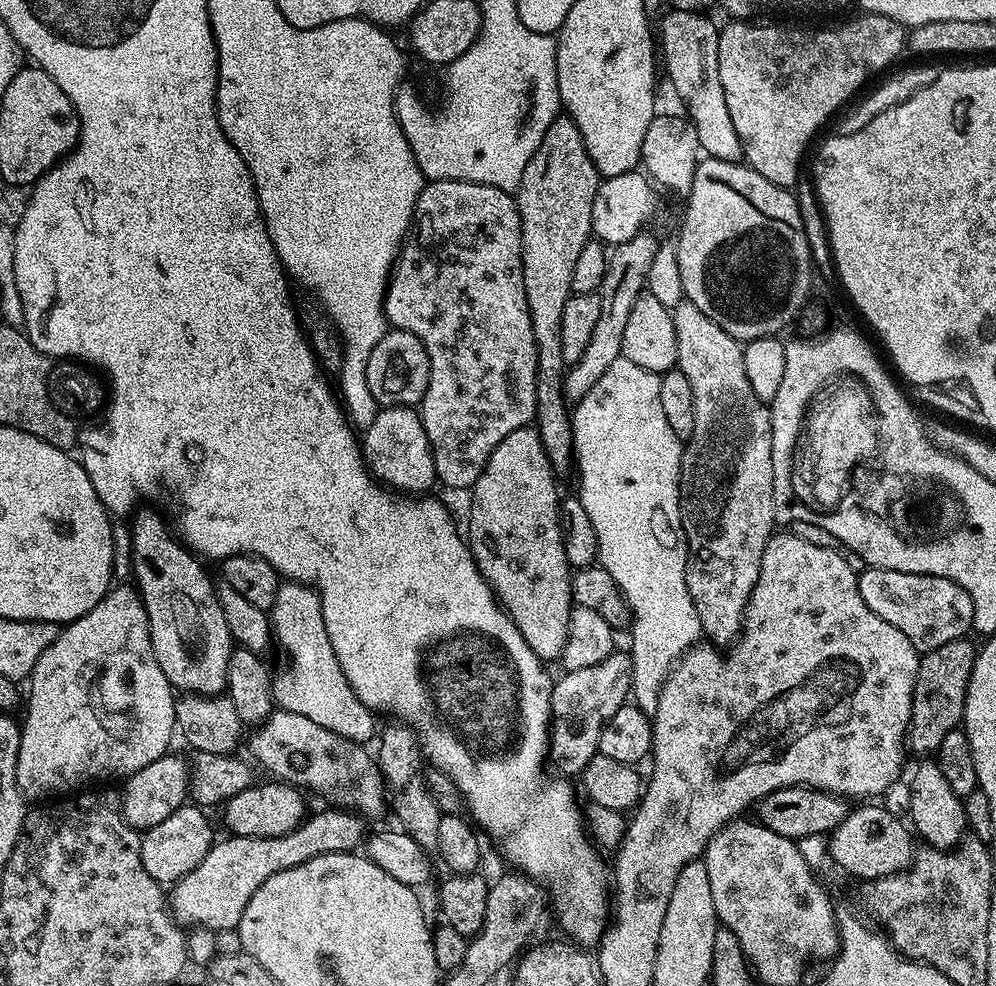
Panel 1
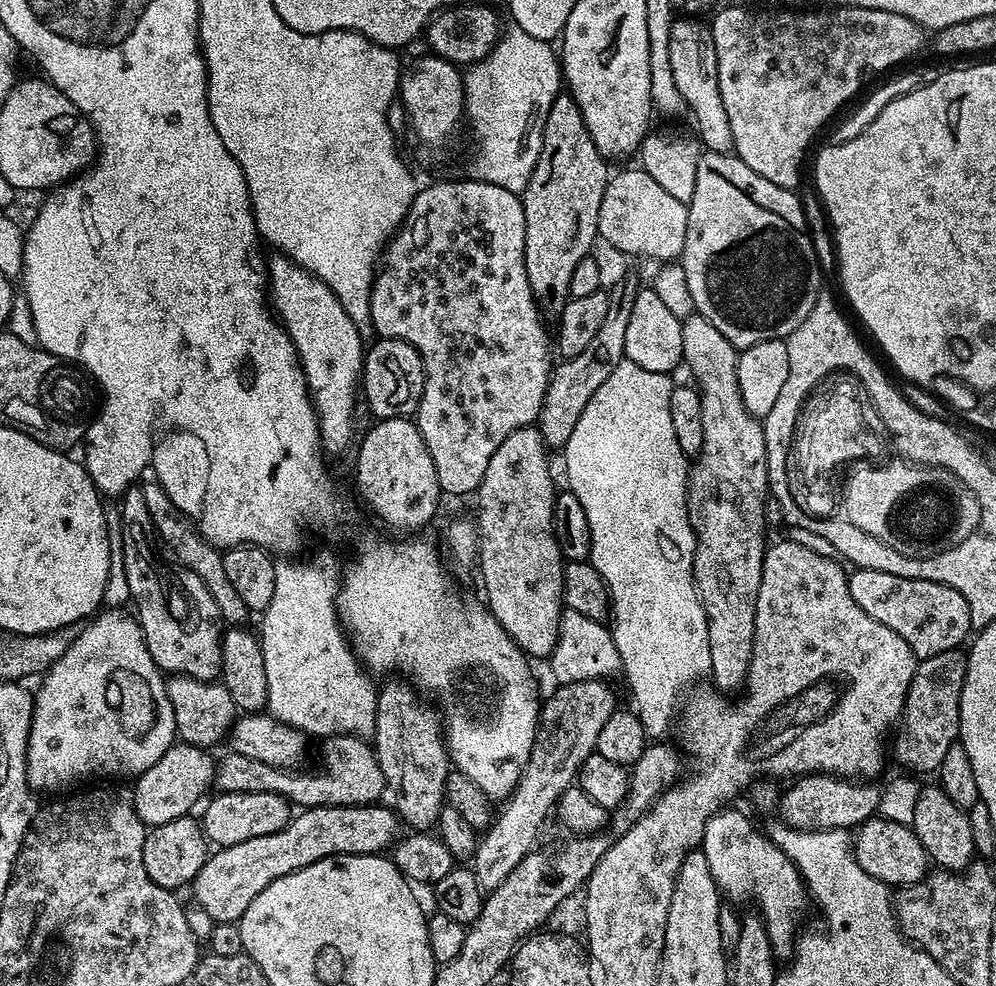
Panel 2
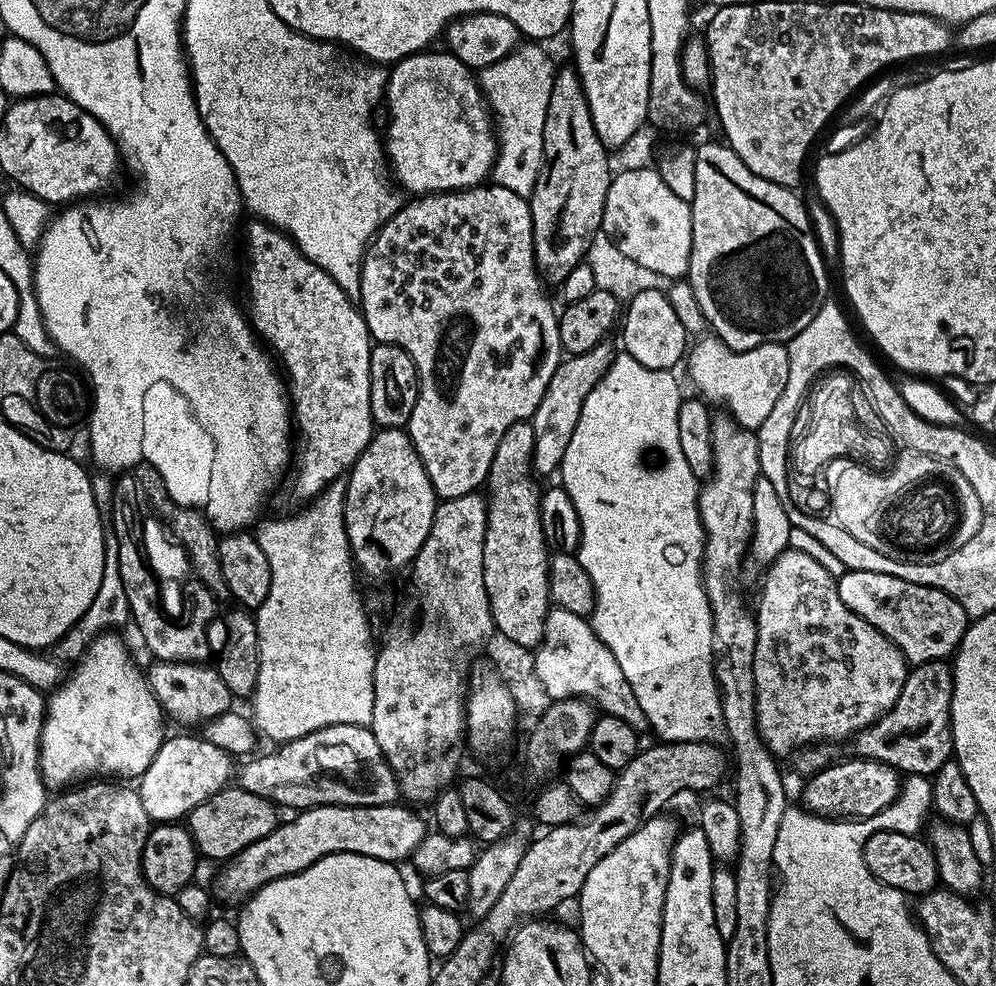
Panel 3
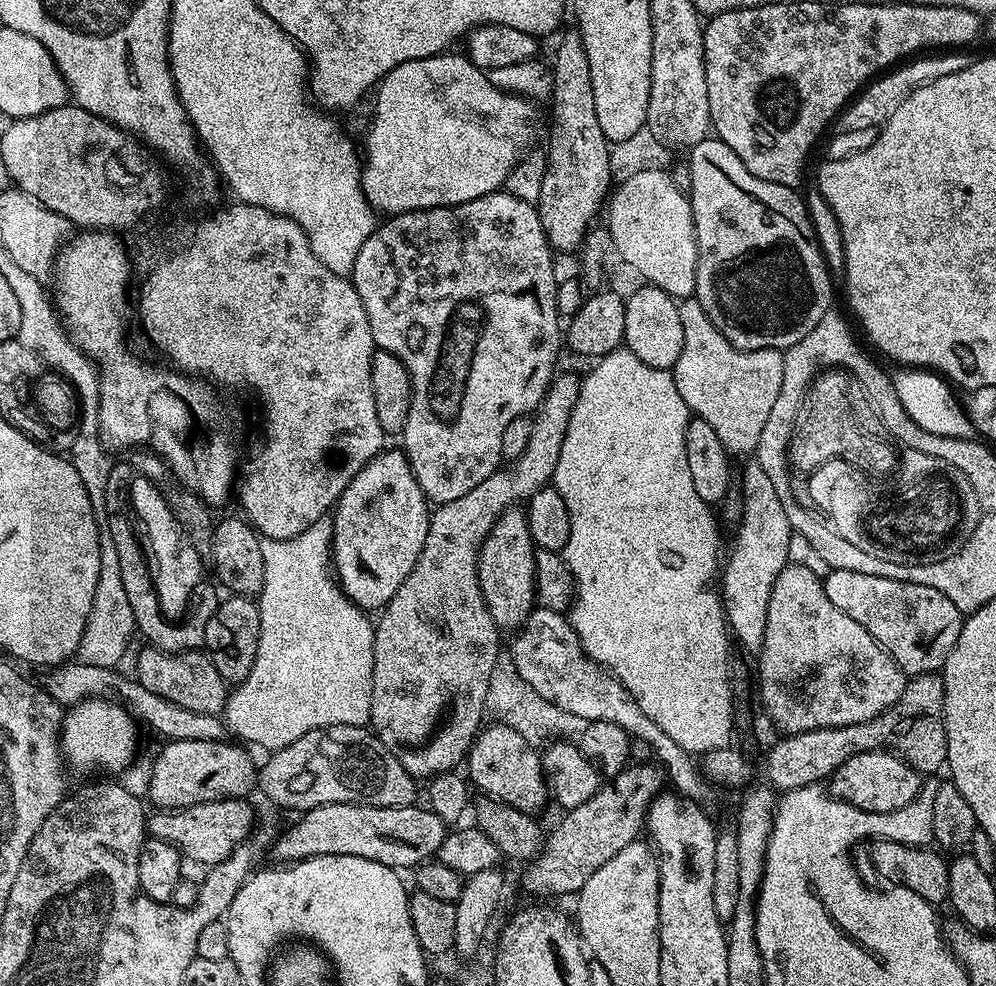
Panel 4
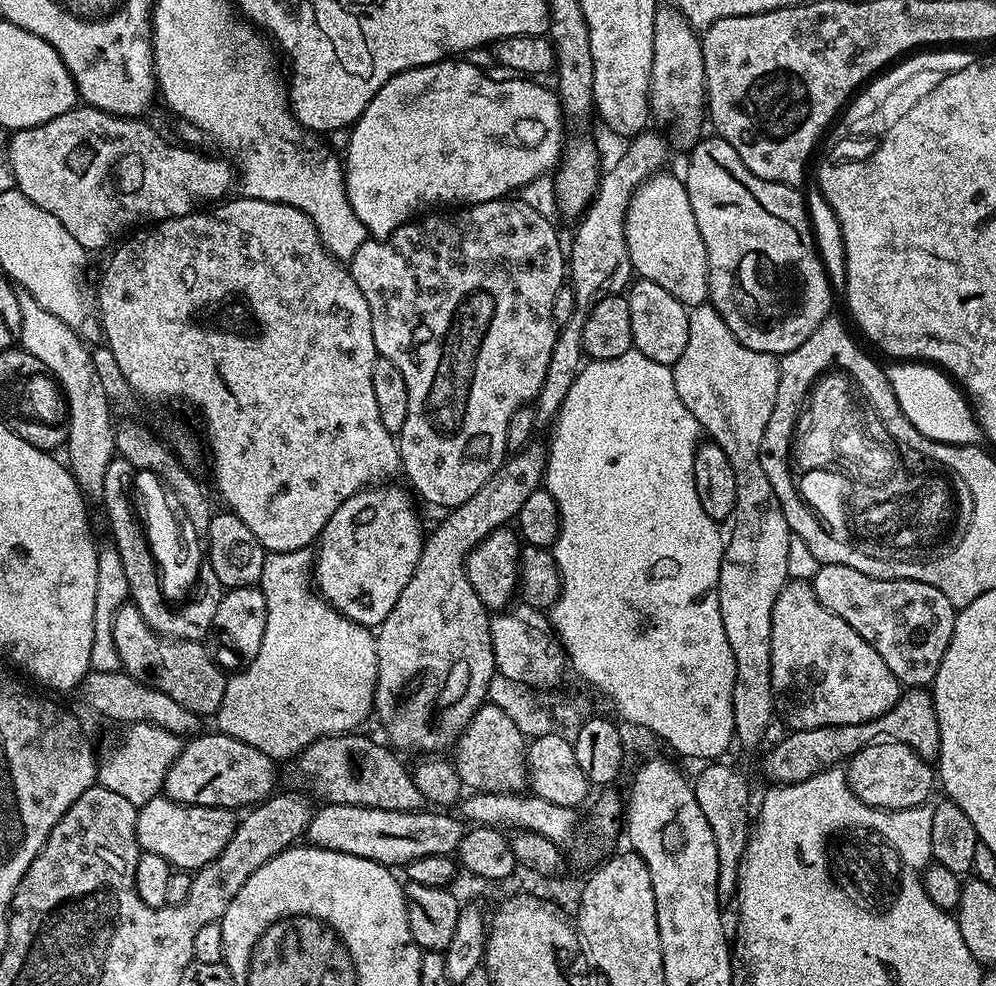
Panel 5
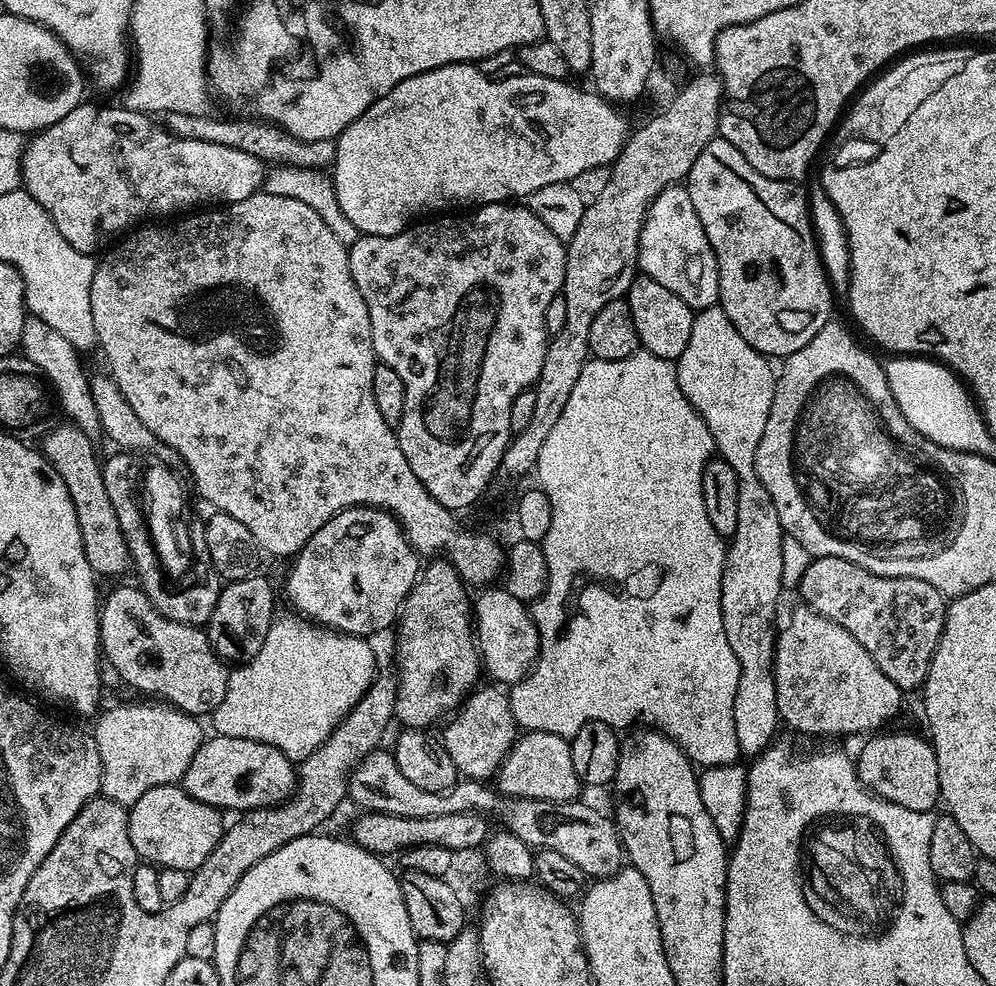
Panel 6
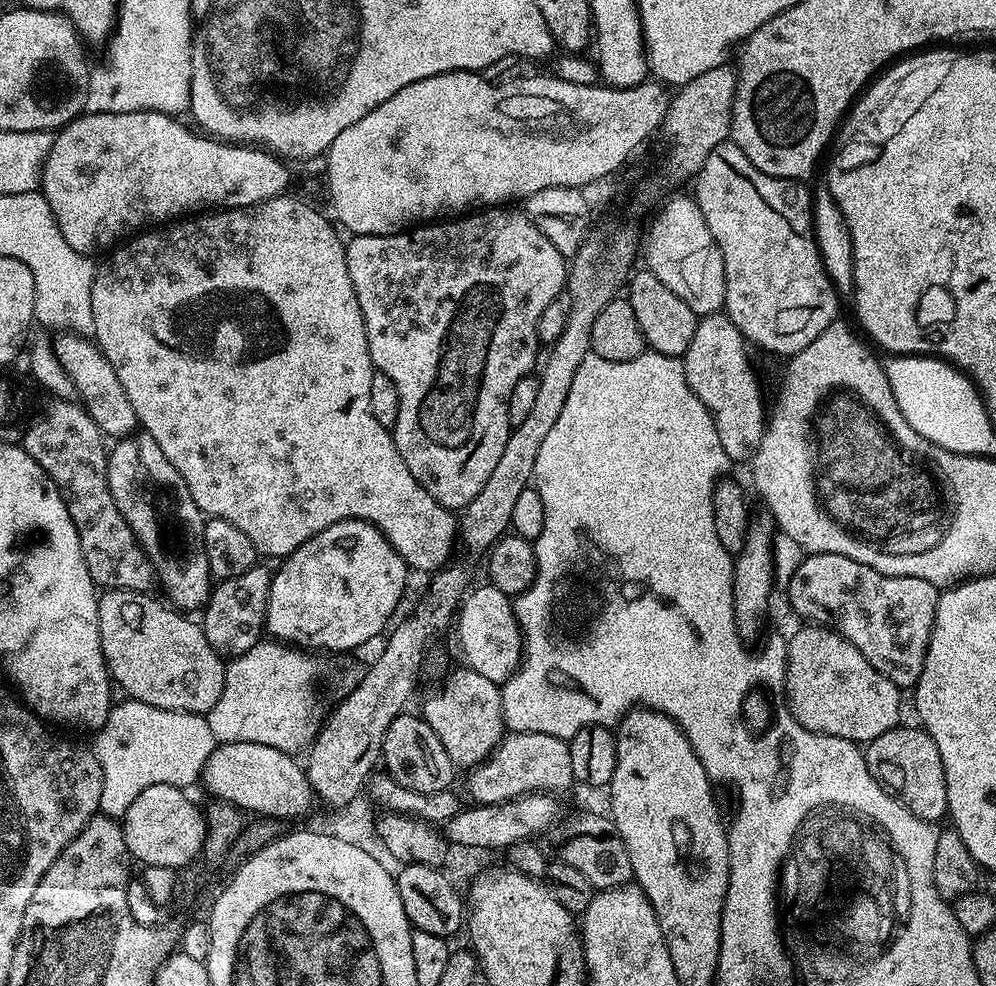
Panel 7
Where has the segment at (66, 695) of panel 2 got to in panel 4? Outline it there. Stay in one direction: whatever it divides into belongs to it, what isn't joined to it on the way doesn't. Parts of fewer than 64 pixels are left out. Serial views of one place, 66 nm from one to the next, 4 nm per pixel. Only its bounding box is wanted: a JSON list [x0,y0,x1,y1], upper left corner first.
[60,698,137,774]

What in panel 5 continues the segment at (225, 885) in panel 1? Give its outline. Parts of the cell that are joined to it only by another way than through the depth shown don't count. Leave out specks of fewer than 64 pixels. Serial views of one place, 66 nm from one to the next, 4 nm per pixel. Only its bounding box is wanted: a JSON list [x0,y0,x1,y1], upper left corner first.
[306,803,466,866]

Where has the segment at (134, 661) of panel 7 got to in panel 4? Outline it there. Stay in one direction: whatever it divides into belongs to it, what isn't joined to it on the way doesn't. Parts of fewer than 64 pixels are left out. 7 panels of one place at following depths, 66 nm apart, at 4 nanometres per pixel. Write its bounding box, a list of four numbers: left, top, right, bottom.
[135,646,229,715]

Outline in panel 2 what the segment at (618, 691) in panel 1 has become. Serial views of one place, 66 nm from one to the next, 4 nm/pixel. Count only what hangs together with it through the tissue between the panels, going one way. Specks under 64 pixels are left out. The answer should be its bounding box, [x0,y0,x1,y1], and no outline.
[470,680,618,893]

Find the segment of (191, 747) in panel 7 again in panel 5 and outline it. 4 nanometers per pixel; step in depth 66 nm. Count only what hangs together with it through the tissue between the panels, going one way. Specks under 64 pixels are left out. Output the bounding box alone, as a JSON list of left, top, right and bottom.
[97,722,184,808]

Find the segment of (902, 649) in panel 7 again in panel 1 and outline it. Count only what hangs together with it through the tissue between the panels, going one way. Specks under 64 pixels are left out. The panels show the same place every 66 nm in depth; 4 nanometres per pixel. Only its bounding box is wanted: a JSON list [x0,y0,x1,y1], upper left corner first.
[858,566,974,652]

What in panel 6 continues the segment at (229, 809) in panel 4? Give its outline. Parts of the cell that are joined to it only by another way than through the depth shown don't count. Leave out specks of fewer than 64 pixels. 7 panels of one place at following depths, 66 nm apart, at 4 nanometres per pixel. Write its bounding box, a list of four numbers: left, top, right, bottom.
[128,783,226,874]

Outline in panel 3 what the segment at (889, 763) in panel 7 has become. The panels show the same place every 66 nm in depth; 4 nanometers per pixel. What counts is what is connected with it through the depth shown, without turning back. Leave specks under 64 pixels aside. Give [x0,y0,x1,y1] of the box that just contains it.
[803,759,902,818]

